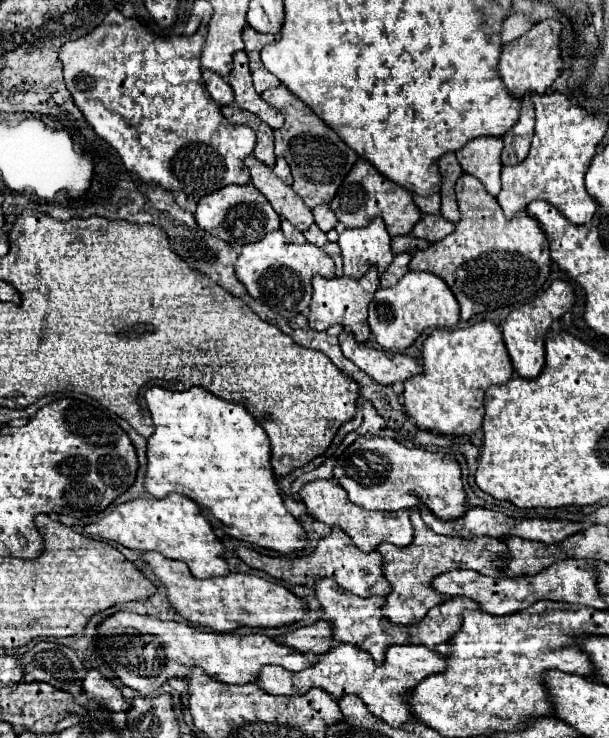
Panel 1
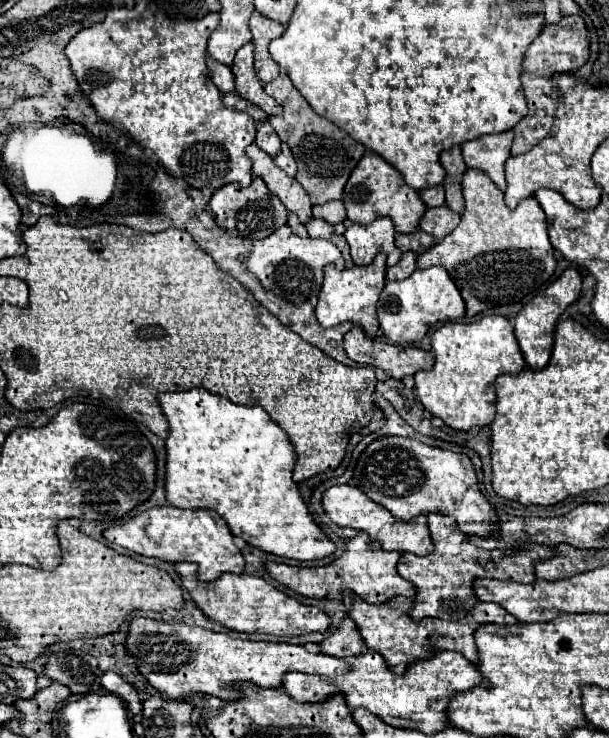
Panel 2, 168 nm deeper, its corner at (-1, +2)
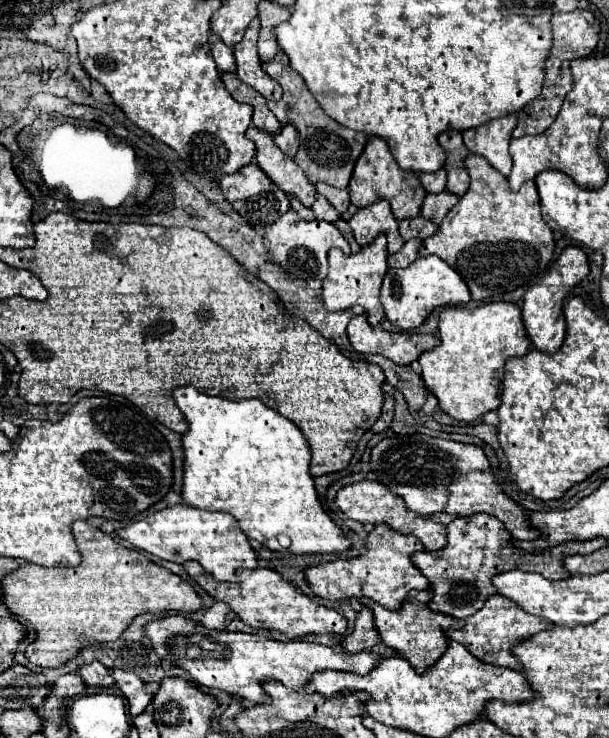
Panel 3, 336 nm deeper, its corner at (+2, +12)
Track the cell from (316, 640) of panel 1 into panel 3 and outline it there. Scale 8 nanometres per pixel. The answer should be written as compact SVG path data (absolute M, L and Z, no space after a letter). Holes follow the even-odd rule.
M364 606L364 610L356 618L354 632L348 634L348 636L344 636L344 650L356 654L356 652L374 648L378 642L380 642L380 634L376 630L372 610L368 606Z

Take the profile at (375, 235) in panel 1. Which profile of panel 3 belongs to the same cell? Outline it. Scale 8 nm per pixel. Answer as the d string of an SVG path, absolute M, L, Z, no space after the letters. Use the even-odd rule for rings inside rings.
M378 200L366 208L360 208L350 220L348 220L356 242L360 246L366 246L372 242L380 232L388 236L388 254L394 254L402 248L404 240L398 232L398 220L394 218L390 204L386 200Z

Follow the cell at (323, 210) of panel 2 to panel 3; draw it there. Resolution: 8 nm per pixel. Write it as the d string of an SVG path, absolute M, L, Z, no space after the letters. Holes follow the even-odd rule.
M320 182L320 184L316 186L316 190L318 190L320 196L328 198L328 200L332 202L332 206L334 206L340 214L344 214L344 212L348 210L348 206L350 206L350 194L348 194L348 188L334 188L334 186L330 186L330 184Z

